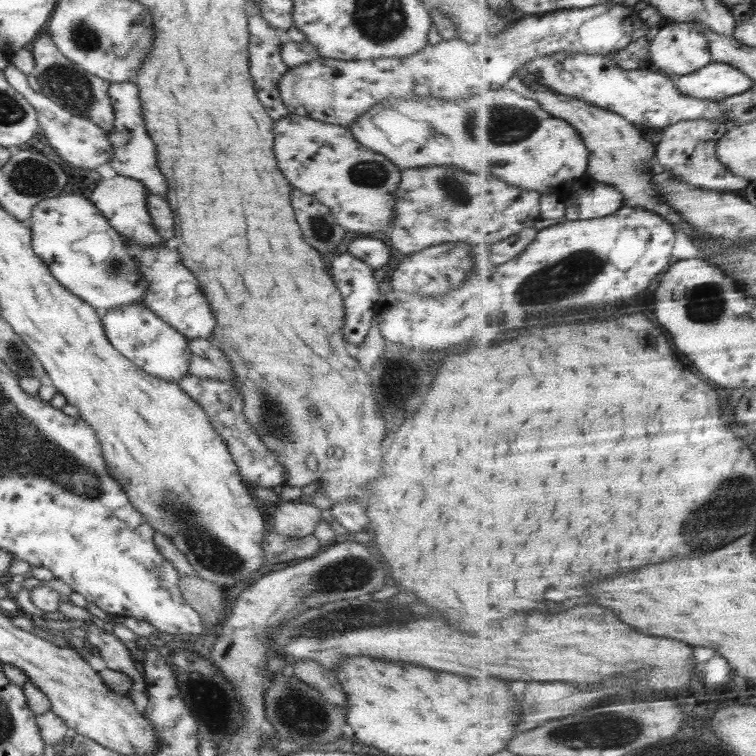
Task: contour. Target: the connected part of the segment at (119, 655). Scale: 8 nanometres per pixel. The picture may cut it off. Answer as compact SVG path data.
M70 601L59 602L58 610L60 614L64 614L65 620L84 622L86 625L82 626L82 629L86 632L85 641L98 650L98 654L102 656L102 660L106 663L106 668L126 674L135 683L133 688L126 693L126 696L132 699L133 691L134 693L145 691L146 684L140 666L132 660L131 651L120 642L114 633L106 631L103 624L98 622L86 607L76 606Z

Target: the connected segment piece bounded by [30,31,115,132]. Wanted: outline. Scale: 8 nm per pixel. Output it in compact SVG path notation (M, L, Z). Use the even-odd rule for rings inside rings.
M48 31L32 42L30 50L34 56L34 66L36 66L32 73L36 76L44 96L51 98L73 115L89 118L107 132L114 130L115 114L109 95L110 81L98 78L91 72L87 73L81 66L68 60L58 50Z

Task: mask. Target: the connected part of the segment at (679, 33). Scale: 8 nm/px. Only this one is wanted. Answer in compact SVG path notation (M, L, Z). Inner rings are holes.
M693 22L669 23L654 34L651 58L673 77L702 70L713 62L710 41Z

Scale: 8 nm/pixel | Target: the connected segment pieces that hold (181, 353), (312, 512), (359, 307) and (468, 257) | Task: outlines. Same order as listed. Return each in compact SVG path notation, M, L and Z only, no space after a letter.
M145 305L120 306L119 309L108 311L100 320L110 344L144 372L175 383L189 373L193 356L188 346L189 339L158 318Z
M285 501L277 505L273 528L285 537L302 538L313 534L321 517L320 508L310 501Z
M346 252L342 256L335 256L332 260L330 274L334 285L340 291L345 307L343 333L346 341L350 344L360 345L372 326L375 303L379 300L378 296L382 294L382 292L378 292L378 284L374 282L376 272L371 266L368 266L368 263L362 262L358 257Z
M452 242L450 244L442 244L442 246L434 245L406 256L406 260L399 264L392 276L392 290L402 291L405 293L418 293L419 296L425 298L430 296L435 298L436 294L444 294L446 290L456 288L462 285L466 280L466 276L472 272L472 250L466 248L467 243Z

